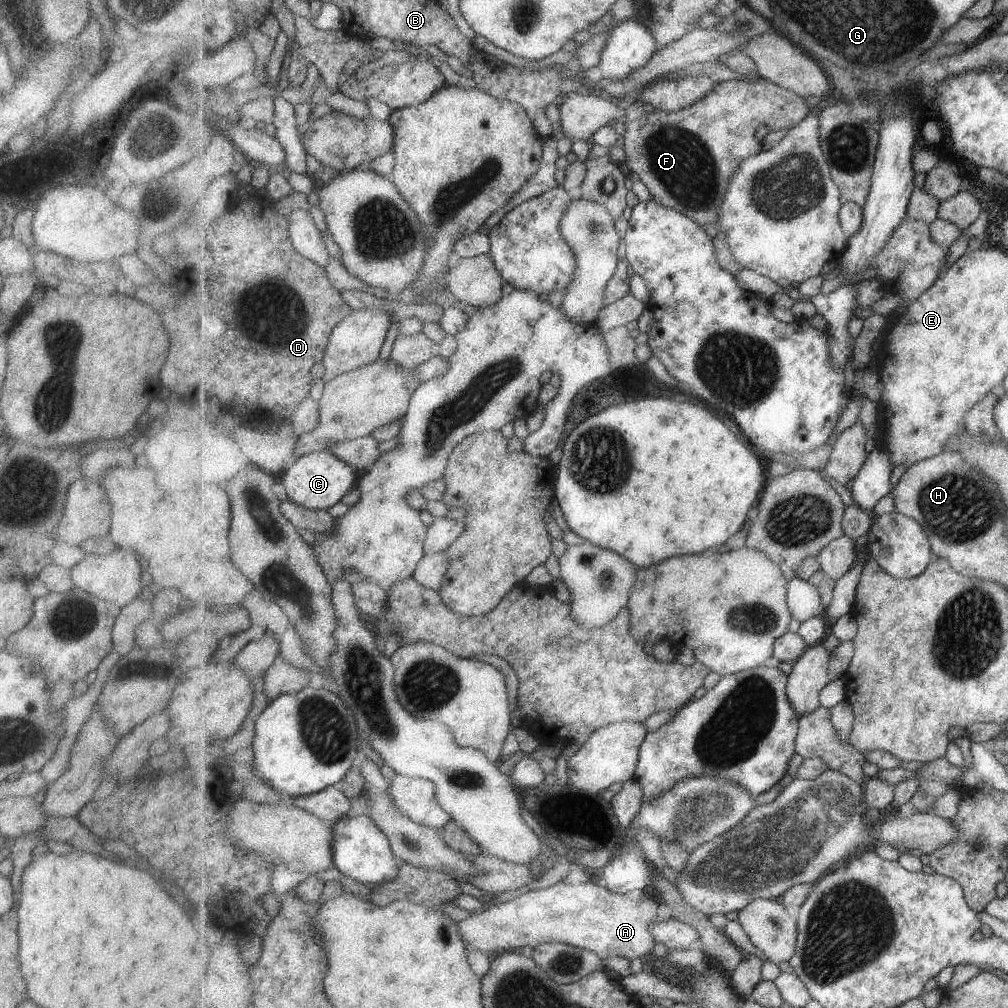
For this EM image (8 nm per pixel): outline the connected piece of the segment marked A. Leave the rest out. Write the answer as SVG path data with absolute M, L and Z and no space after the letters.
M595 875L586 883L580 883L578 885L568 884L567 882L561 881L543 889L529 890L505 903L499 902L493 906L490 906L488 910L482 912L481 914L477 914L476 916L459 921L458 927L460 928L462 937L467 944L467 948L483 951L484 953L489 954L489 956L492 952L503 953L505 951L513 951L515 948L525 948L525 946L535 948L543 943L567 943L571 946L596 952L602 959L609 958L609 956L623 956L628 960L633 960L633 958L640 959L643 958L643 956L647 956L647 954L649 954L649 952L651 953L653 950L653 946L655 946L656 940L654 934L650 930L650 926L654 922L663 919L660 916L660 905L661 904L657 902L657 900L653 900L653 898L649 898L649 896L644 896L642 894L621 894L613 892L611 889L605 888L603 885L601 885Z

